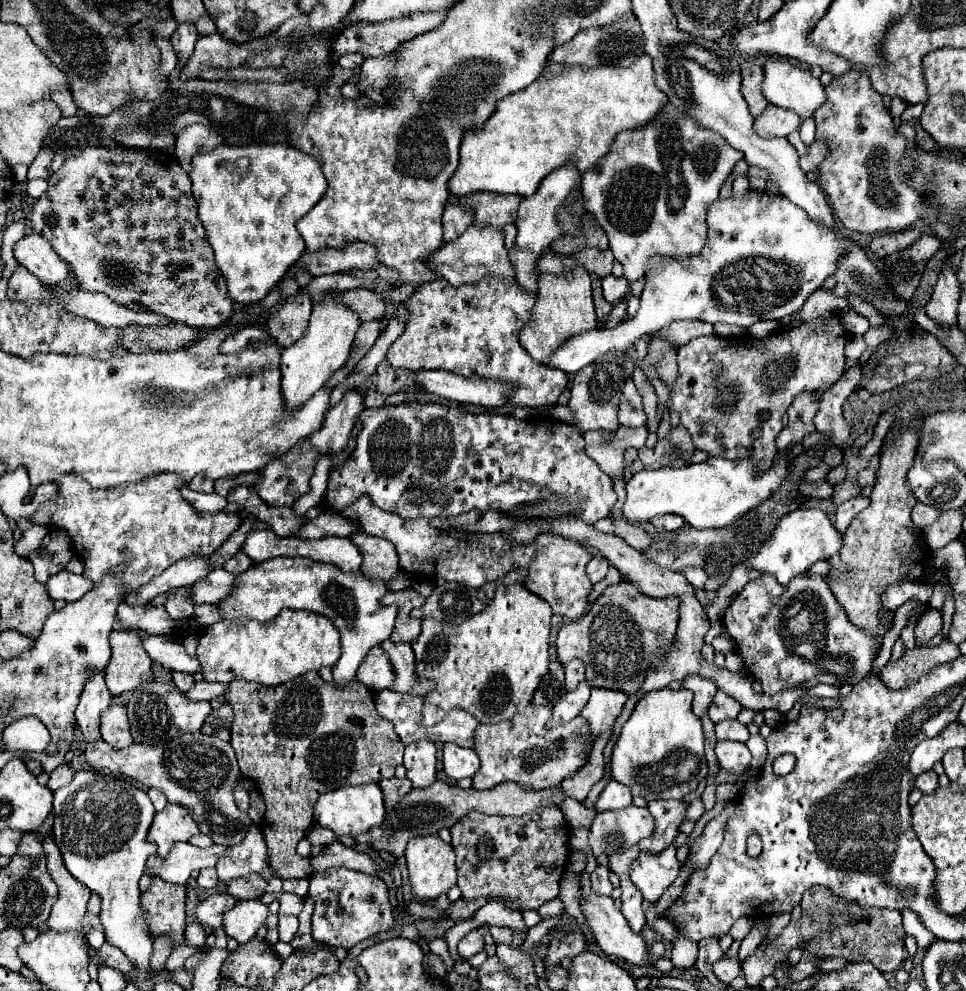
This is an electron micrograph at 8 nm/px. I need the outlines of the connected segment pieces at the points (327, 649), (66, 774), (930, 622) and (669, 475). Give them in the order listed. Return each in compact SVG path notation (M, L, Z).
M282 610L268 622L250 620L244 624L222 620L206 628L200 638L196 656L206 682L248 680L264 686L280 686L310 670L332 666L340 658L340 634L334 624L308 610Z
M58 766L58 768L50 774L48 788L50 788L50 790L58 790L58 788L70 784L72 778L74 778L74 772L70 770L70 766Z
M926 610L916 626L916 640L930 640L942 634L942 612L940 610Z
M710 456L702 464L690 464L684 468L660 468L660 470L640 470L626 482L626 502L622 514L628 522L652 520L660 514L678 514L690 526L702 528L724 528L736 518L770 498L774 490L790 476L790 464L780 460L768 472L758 476L752 462L740 460L730 462L724 458Z

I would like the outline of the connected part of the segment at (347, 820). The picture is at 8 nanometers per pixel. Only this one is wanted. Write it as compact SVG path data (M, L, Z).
M376 782L360 784L360 786L342 786L338 790L326 792L318 798L314 806L314 818L318 824L330 828L336 836L356 836L362 832L368 832L372 826L382 824L384 820L384 800L382 790Z

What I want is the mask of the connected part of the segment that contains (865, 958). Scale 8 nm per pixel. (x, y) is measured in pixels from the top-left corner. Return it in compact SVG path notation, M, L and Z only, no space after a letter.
M870 908L866 910L866 918L854 918L854 920L868 920L870 928L854 928L854 930L832 930L828 936L820 936L816 940L810 940L810 944L804 950L810 950L818 956L840 956L850 962L870 962L880 972L896 972L902 968L904 962L904 928L902 928L902 916L898 910L884 910L884 908Z

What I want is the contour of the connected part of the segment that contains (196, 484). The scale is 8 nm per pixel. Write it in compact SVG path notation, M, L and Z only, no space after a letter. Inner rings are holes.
M204 476L192 478L192 482L190 482L188 486L190 486L192 490L196 490L196 492L214 492L214 480L204 478Z

